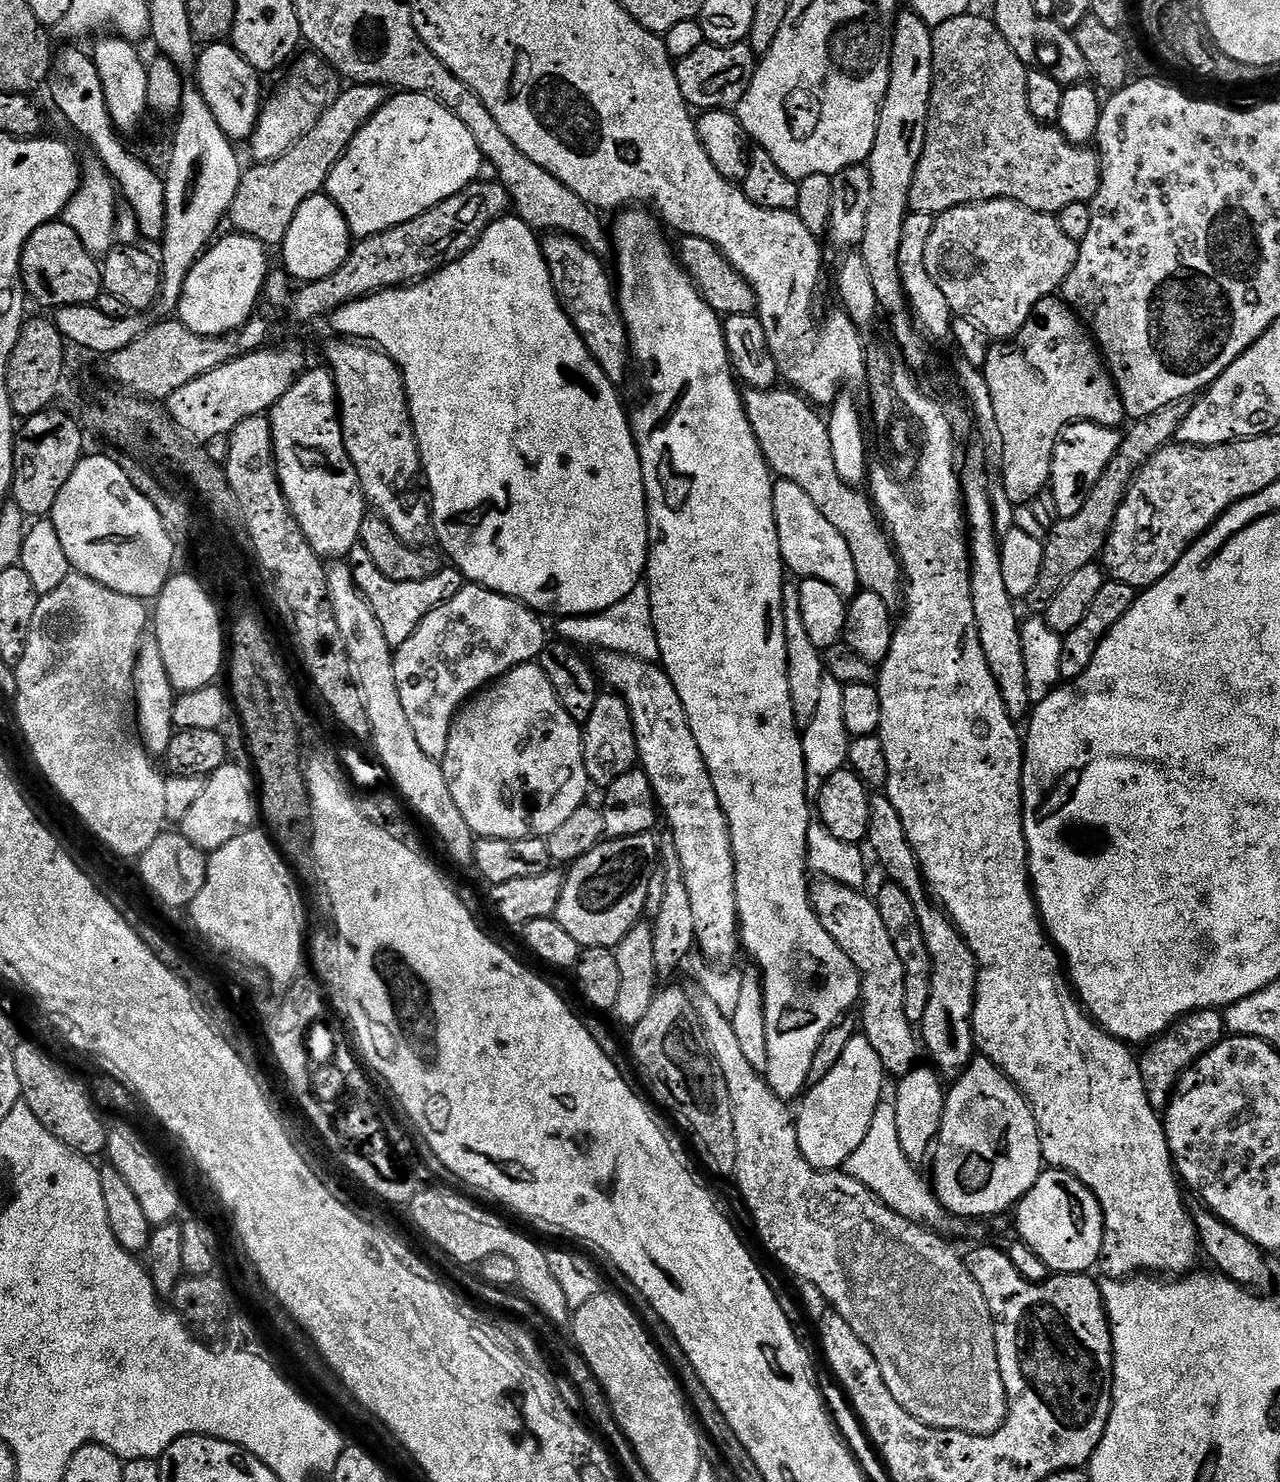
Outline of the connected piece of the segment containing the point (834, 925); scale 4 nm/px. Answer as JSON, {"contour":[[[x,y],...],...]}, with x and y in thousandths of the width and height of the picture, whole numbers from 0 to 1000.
{"contour":[[[643,592],[638,593],[633,599],[634,613],[638,615],[639,622],[642,622],[642,628],[652,633],[658,644],[664,646],[672,658],[670,688],[673,692],[673,698],[678,701],[680,706],[683,706],[686,714],[689,714],[691,724],[695,727],[702,727],[716,720],[717,699],[713,697],[715,696],[714,692],[708,687],[705,646],[702,646],[702,641],[698,641],[698,636],[695,636],[695,630],[689,623],[689,617],[686,617],[684,607],[675,603],[674,601]]]}

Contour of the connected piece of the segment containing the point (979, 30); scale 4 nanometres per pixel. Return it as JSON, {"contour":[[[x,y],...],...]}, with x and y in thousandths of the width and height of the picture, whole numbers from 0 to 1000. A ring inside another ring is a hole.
{"contour":[[[759,10],[742,12],[742,15],[728,20],[730,53],[723,99],[714,117],[714,126],[711,126],[710,141],[734,144],[752,138],[791,135],[809,143],[827,144],[833,139],[852,138],[859,125],[859,105],[852,99],[837,97],[827,86],[812,84],[808,80],[802,69],[804,44],[789,34],[777,13]]]}

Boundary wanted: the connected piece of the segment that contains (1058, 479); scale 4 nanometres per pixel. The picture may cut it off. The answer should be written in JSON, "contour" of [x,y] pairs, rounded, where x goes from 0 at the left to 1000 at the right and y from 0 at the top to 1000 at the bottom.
{"contour":[[[838,286],[831,289],[823,301],[820,325],[822,340],[827,350],[832,351],[845,344],[852,331],[855,331],[855,325],[858,325],[858,323],[861,323],[861,317],[867,314],[867,309],[870,309],[875,296],[876,292],[873,289],[862,289],[857,286]]]}

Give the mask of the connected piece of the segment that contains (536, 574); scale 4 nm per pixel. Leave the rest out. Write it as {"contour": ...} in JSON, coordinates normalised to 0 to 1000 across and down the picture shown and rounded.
{"contour":[[[402,144],[393,146],[391,148],[387,148],[378,156],[375,163],[363,173],[358,174],[354,178],[349,178],[347,181],[343,181],[339,186],[333,189],[314,194],[302,194],[300,197],[293,197],[291,200],[273,204],[270,206],[267,206],[259,211],[258,218],[259,218],[259,221],[263,223],[260,225],[263,227],[281,231],[290,231],[313,248],[313,252],[316,254],[320,279],[322,280],[323,290],[325,291],[327,301],[328,302],[328,308],[330,309],[331,321],[333,322],[333,329],[336,333],[338,339],[338,352],[341,356],[341,364],[343,369],[347,369],[348,373],[346,372],[346,374],[348,376],[350,374],[353,377],[351,378],[352,383],[357,383],[363,388],[363,392],[373,394],[376,397],[381,397],[384,399],[388,399],[393,402],[397,402],[399,405],[405,405],[407,408],[410,408],[412,410],[416,411],[420,414],[429,413],[431,417],[460,416],[480,409],[480,406],[486,406],[486,404],[489,404],[489,401],[492,401],[492,398],[495,398],[495,395],[498,395],[504,391],[506,383],[506,337],[505,336],[503,323],[502,323],[502,312],[494,295],[494,285],[491,279],[490,277],[488,279],[488,273],[484,271],[484,266],[481,265],[484,265],[482,260],[478,259],[477,255],[473,255],[470,247],[467,247],[467,244],[461,239],[461,236],[458,236],[452,223],[445,217],[444,213],[439,209],[439,206],[433,198],[433,193],[430,190],[430,182],[427,179],[427,174],[423,171],[422,165],[423,163],[420,161],[420,157],[416,157],[414,152],[411,152],[411,150],[408,150],[405,146]]]}

